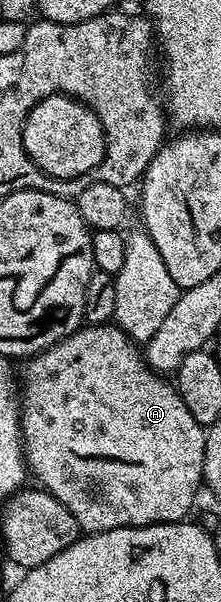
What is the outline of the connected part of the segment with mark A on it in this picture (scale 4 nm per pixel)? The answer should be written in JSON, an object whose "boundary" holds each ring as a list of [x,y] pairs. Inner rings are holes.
{"boundary":[[[105,324],[102,326],[81,325],[70,336],[66,336],[49,350],[34,354],[23,363],[24,386],[22,382],[22,441],[24,444],[24,461],[27,469],[37,478],[39,485],[53,494],[59,502],[70,508],[74,520],[78,520],[81,531],[89,534],[117,530],[127,526],[157,526],[163,522],[183,522],[189,517],[192,505],[196,502],[196,493],[202,490],[204,481],[204,435],[205,427],[194,420],[190,408],[182,400],[175,385],[168,382],[148,365],[141,347],[133,342],[119,326]]]}

